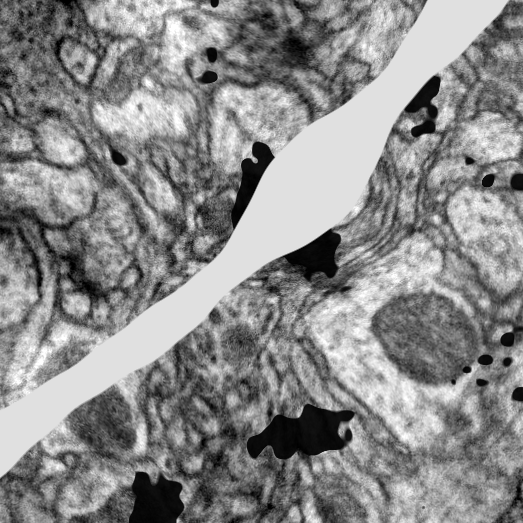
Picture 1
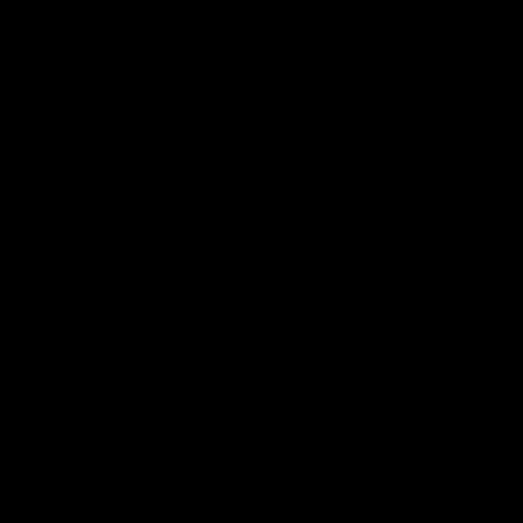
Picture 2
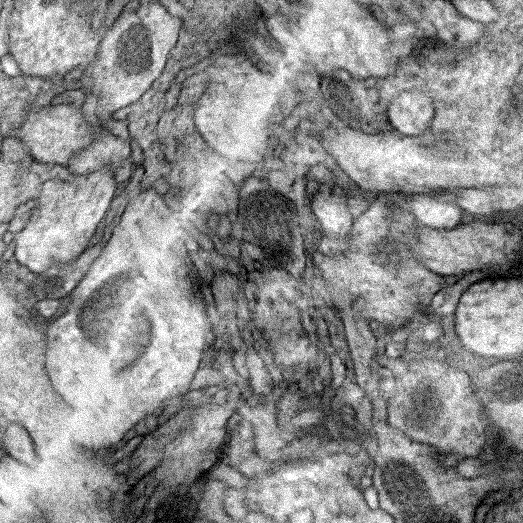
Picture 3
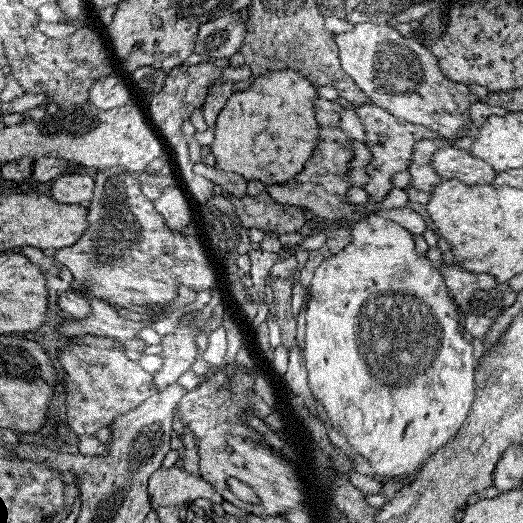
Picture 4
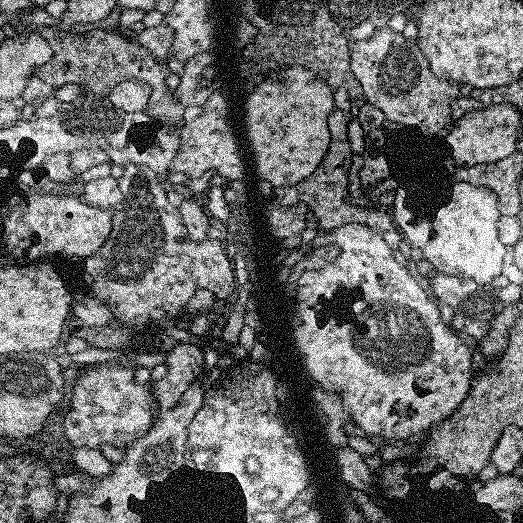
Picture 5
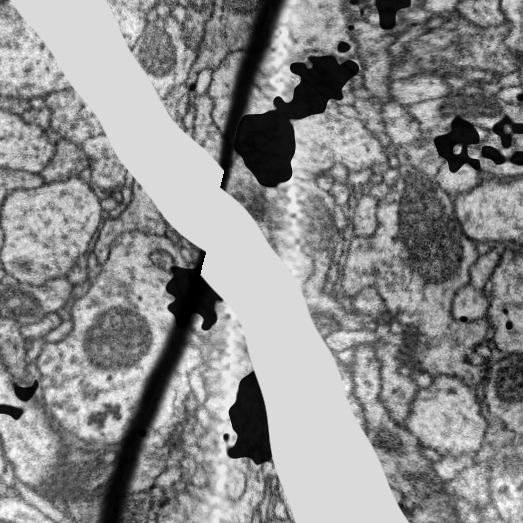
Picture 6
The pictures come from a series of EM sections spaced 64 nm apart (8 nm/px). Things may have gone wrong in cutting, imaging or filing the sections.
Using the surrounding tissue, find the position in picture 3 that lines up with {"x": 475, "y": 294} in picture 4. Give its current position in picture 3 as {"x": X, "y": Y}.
{"x": 57, "y": 281}

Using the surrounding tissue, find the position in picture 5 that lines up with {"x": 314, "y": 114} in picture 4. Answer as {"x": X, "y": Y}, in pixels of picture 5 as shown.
{"x": 322, "y": 120}

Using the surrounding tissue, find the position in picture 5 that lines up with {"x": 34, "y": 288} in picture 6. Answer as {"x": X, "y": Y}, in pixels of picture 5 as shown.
{"x": 477, "y": 285}

